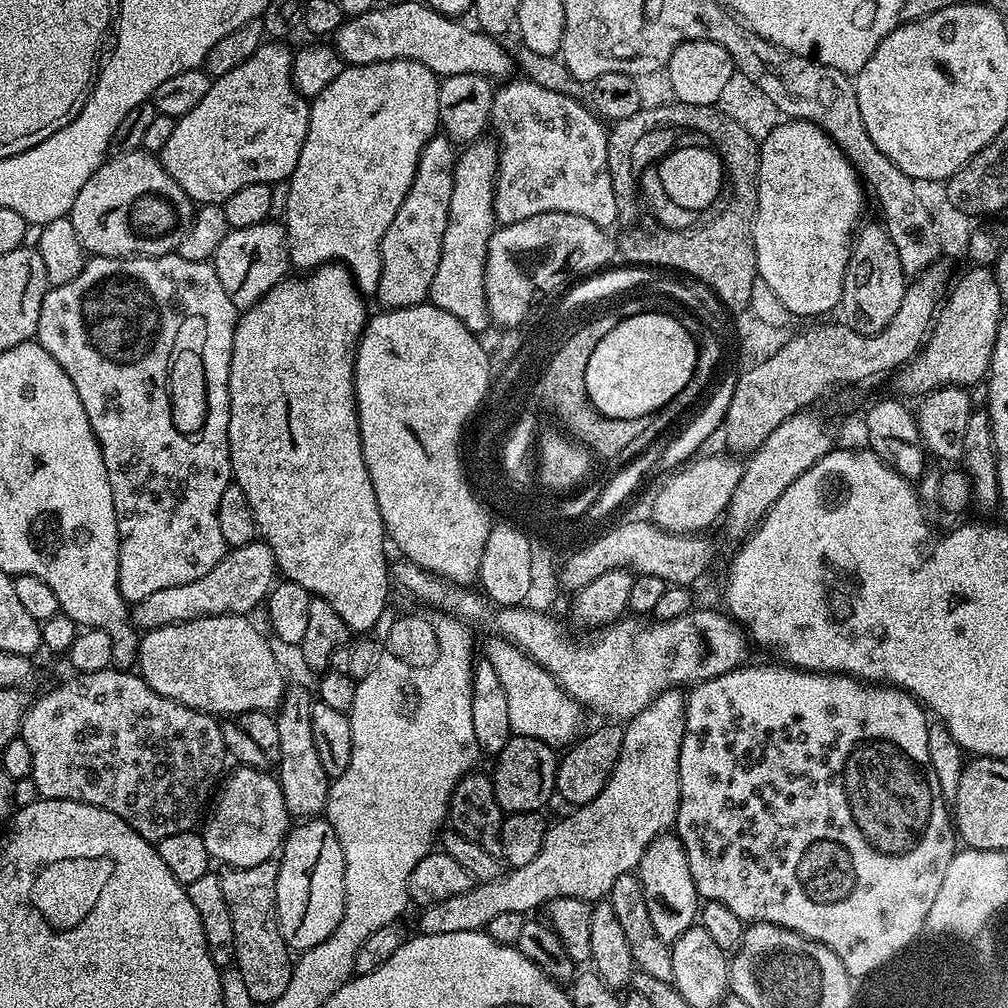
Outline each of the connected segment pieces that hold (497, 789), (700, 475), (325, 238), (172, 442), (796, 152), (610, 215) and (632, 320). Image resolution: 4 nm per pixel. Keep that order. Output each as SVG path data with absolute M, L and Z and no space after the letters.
M515 736L495 757L496 772L491 773L494 794L505 813L540 812L556 791L557 749L538 738Z
M697 455L688 460L679 470L673 471L660 493L652 500L651 523L665 532L677 532L683 536L707 533L712 523L719 521L728 511L728 503L738 490L738 482L744 473L744 464L735 455Z
M391 60L390 62L374 62L366 66L358 66L357 64L345 66L342 74L338 74L338 78L334 78L334 82L330 82L330 86L326 86L326 90L322 90L322 94L311 97L310 126L306 130L306 142L302 146L302 154L298 154L298 166L294 166L292 175L286 184L288 197L284 200L285 212L284 217L282 217L284 231L288 234L288 259L293 269L311 270L333 262L343 264L344 267L352 271L352 276L356 279L356 286L361 293L375 293L378 282L382 278L380 243L386 230L390 230L390 222L394 222L394 214L398 214L398 210L414 182L424 147L432 141L433 136L437 135L440 128L439 89L440 80L436 73L431 72L422 62Z
M179 254L126 257L93 255L85 259L84 268L78 278L70 278L70 282L57 288L49 287L44 295L35 339L47 350L50 358L54 358L54 362L58 362L62 370L66 370L70 382L74 382L74 390L78 390L78 398L82 398L82 410L86 410L86 418L90 418L90 426L94 430L96 441L100 443L102 458L110 478L110 494L114 498L116 525L120 535L118 586L122 598L129 602L146 600L166 587L194 582L209 574L225 556L226 545L222 538L222 529L218 527L218 501L222 499L222 490L233 483L228 449L228 379L237 319L238 309L234 302L230 302L230 298L226 298L226 290L222 290L222 282L218 282L215 267L203 260L187 260Z
M785 119L783 122L777 124L776 128L762 140L759 147L760 169L758 170L757 178L758 202L755 223L752 225L750 241L754 246L754 254L756 255L757 273L761 275L766 286L770 286L774 294L782 300L783 306L786 306L786 310L791 312L793 317L823 317L820 316L823 312L828 312L831 308L835 309L840 303L840 295L842 294L842 286L844 285L844 275L848 269L848 259L852 253L854 233L857 231L858 225L861 223L860 215L864 212L864 192L866 196L866 188L862 183L862 177L860 173L857 172L856 167L854 167L851 160L848 159L847 154L845 154L845 152L842 151L842 149L835 144L832 139L818 127L818 125L811 124L809 120Z
M525 78L516 79L501 83L492 97L490 128L500 135L494 190L497 225L522 222L543 212L565 212L578 214L605 230L611 229L611 224L617 223L618 217L614 186L607 169L608 132L605 125L579 99L543 89Z
M638 313L633 317L617 319L614 330L610 330L610 334L606 334L606 338L602 338L602 342L598 342L598 346L594 346L594 354L590 354L590 366L586 366L586 390L590 394L590 402L594 402L594 406L598 406L598 410L602 410L602 414L606 414L610 418L636 420L640 416L651 417L653 414L659 413L661 408L667 406L684 389L686 382L690 382L696 369L697 347L697 337L690 335L682 322L676 321L674 317L666 313Z

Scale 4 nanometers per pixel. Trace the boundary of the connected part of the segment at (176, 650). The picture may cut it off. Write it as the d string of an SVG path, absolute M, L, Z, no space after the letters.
M223 613L221 616L199 617L196 620L145 631L140 636L138 649L139 675L143 676L146 683L158 694L182 706L207 712L209 716L239 718L242 713L250 710L275 713L284 698L286 681L280 673L280 664L268 645L269 637L264 637L250 620L247 615Z

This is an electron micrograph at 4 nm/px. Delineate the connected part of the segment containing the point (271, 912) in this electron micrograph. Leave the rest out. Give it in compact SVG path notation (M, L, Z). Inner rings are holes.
M271 859L258 862L258 866L245 868L224 866L218 872L222 882L222 895L226 898L230 910L230 922L234 922L234 967L241 972L257 1006L271 1006L275 1000L282 998L286 986L290 986L294 963L289 946L280 933L280 923L276 917L276 879L279 869L279 863Z

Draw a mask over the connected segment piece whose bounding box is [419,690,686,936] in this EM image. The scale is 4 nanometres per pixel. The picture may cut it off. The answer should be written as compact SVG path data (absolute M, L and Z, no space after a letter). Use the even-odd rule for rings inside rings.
M669 690L656 696L642 710L623 725L624 737L618 762L608 775L606 786L588 804L573 807L569 816L564 816L556 825L544 833L542 850L538 858L526 862L526 866L508 868L496 880L473 883L466 894L454 894L454 898L438 900L435 904L425 904L419 909L420 928L423 935L458 934L462 930L479 932L487 929L490 921L498 914L523 912L532 914L535 908L543 909L554 898L578 898L585 902L600 902L614 886L614 881L627 872L635 873L646 846L656 836L665 835L676 823L676 811L680 805L680 775L678 758L684 737L684 706L686 696L683 691Z

